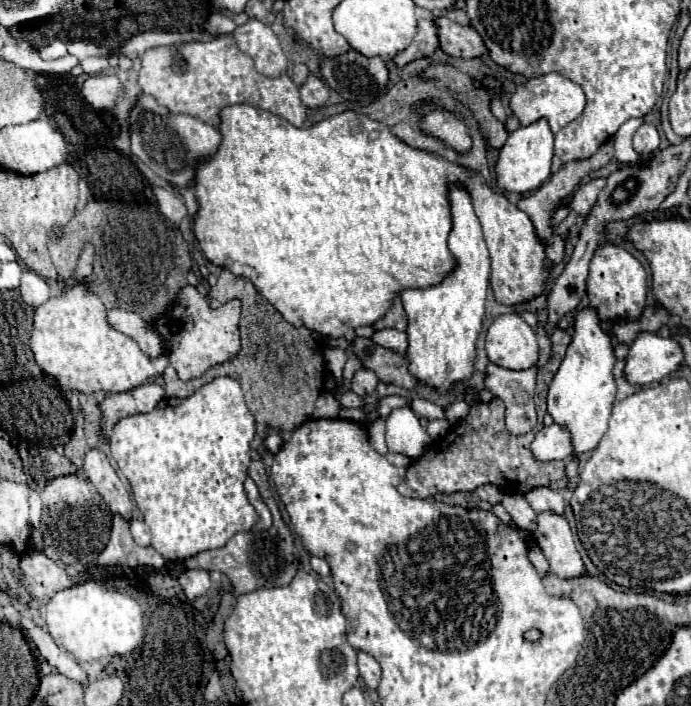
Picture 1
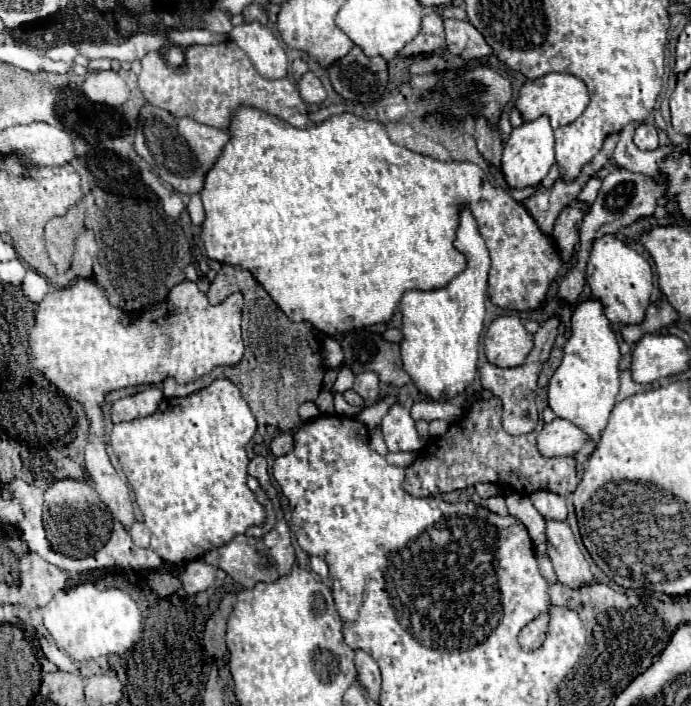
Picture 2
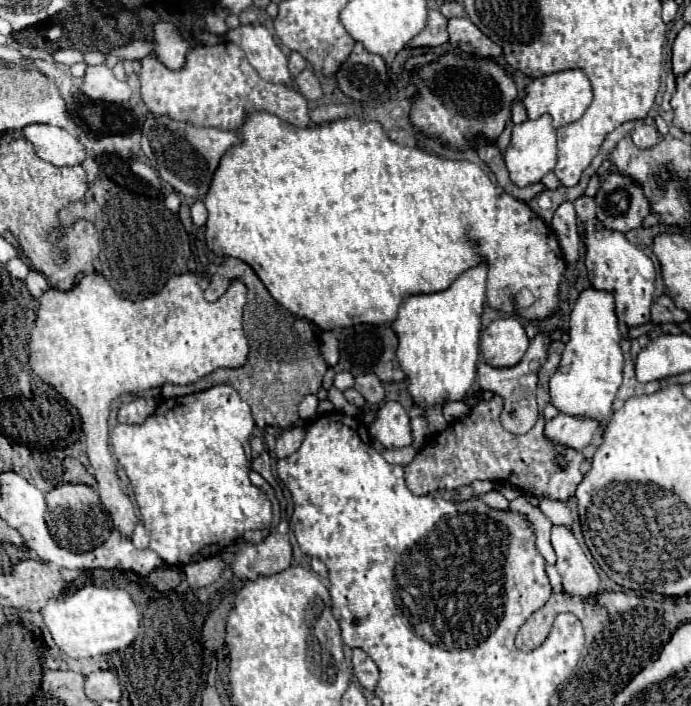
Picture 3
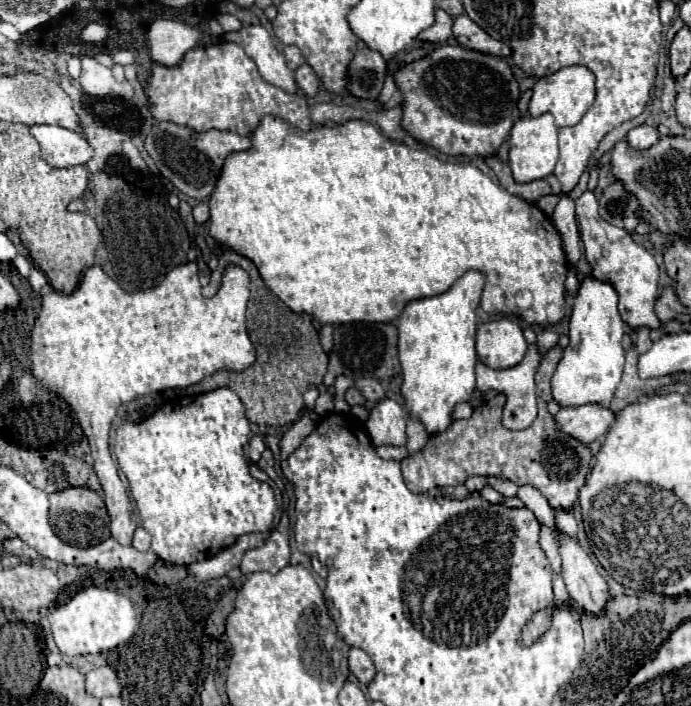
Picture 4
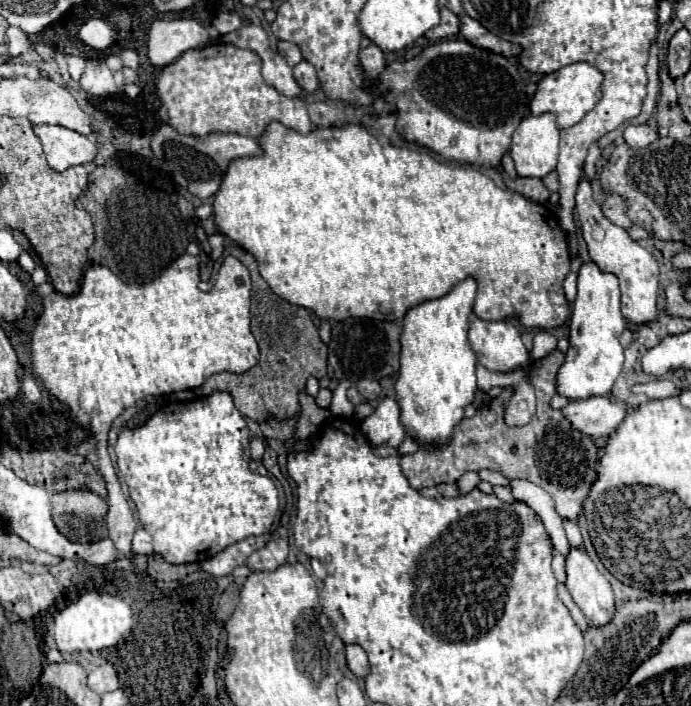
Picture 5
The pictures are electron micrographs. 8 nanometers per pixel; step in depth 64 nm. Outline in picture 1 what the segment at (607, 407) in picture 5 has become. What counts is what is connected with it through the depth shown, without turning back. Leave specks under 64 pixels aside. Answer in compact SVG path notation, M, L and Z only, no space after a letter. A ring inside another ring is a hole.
M552 424L552 426L544 426L534 442L532 442L532 454L542 460L564 460L572 456L572 438L570 432L564 430L560 424Z

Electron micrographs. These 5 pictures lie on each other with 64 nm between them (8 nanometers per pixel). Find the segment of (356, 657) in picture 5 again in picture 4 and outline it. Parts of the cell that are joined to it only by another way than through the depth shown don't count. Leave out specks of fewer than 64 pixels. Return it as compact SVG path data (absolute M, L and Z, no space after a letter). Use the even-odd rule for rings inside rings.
M350 648L348 664L350 664L350 672L352 672L352 674L358 678L358 682L362 682L362 684L368 684L368 682L374 678L374 674L376 674L370 656L368 656L362 648Z

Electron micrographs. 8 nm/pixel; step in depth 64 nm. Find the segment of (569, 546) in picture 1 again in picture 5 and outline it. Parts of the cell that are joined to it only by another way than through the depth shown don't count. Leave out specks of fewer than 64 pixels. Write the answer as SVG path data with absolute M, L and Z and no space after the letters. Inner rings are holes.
M572 548L566 558L566 588L590 626L600 628L612 620L616 600L610 582L584 550Z

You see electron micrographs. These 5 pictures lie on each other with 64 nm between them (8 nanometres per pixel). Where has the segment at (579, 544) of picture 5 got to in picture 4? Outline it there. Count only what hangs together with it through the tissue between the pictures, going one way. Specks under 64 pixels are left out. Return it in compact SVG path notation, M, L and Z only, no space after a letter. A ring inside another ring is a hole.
M558 512L558 516L556 516L556 526L558 526L558 530L560 532L564 532L566 536L572 536L574 540L576 540L576 520L574 520L574 516L570 514L570 512Z

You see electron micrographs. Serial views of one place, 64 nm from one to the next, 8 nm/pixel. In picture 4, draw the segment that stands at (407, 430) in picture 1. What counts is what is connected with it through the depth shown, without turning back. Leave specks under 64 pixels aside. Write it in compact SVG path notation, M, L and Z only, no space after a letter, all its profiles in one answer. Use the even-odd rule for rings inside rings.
M384 398L376 404L366 420L366 430L374 446L390 444L390 446L404 446L406 444L406 414L404 408Z

